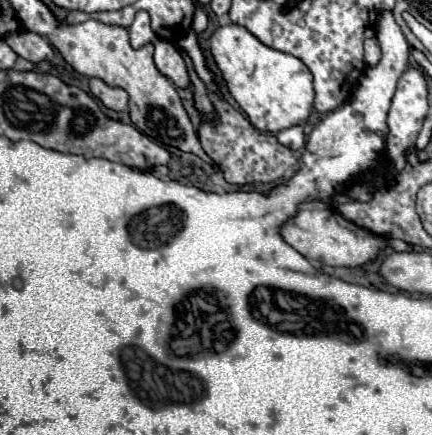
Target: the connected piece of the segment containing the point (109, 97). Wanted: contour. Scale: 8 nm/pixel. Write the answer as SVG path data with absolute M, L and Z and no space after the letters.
M97 77L89 79L89 87L91 87L91 93L95 97L99 97L105 107L109 107L113 111L125 111L127 109L127 93L125 93L125 89L109 87L107 83L103 83Z

